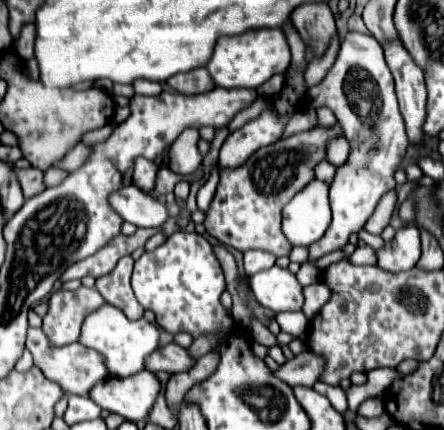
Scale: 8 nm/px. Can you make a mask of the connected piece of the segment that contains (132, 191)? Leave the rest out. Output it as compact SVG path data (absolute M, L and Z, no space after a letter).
M123 186L121 190L115 190L109 202L111 202L111 208L125 222L131 222L139 228L151 228L151 226L157 228L169 218L167 208L159 200L147 196L137 186Z

